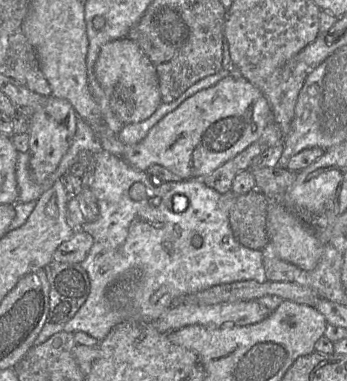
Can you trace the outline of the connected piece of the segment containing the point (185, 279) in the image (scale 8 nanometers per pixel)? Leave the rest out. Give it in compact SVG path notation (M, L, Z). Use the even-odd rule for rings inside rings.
M79 118L69 149L56 170L43 182L36 182L32 177L29 152L18 153L18 202L37 201L57 179L69 173L70 166L83 151L95 154L90 189L97 200L99 215L93 222L84 222L77 229L93 237L93 245L80 263L88 274L90 290L77 313L64 324L63 331L82 331L101 342L121 322L133 320L152 324L172 307L175 299L185 295L237 281L267 281L262 250L243 246L231 230L229 209L238 195L232 191L220 194L201 179L157 182L146 171L137 170L122 158L102 150L92 128ZM134 183L145 186L149 199L132 200L129 189ZM176 195L185 196L188 200L186 208L180 212L173 210L173 197ZM124 273L135 274L139 287L128 281L124 281L125 293L112 287Z

